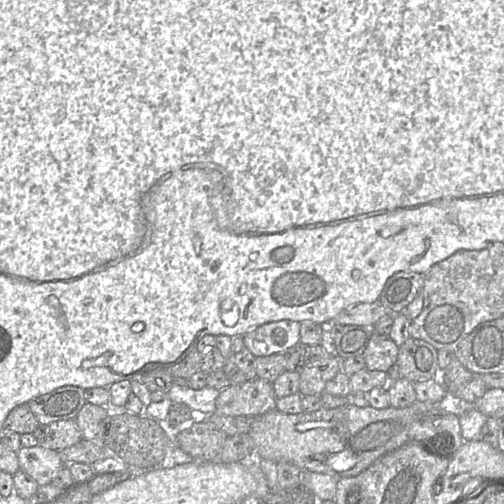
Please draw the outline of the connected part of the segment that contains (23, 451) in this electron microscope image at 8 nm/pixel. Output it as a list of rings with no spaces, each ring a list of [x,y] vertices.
[[[42,446],[21,447],[16,453],[20,470],[30,475],[39,486],[51,483],[64,466],[57,451]]]

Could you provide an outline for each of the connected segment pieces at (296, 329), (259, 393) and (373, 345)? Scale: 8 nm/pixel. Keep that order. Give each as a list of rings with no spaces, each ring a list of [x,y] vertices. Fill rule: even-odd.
[[[292,320],[270,322],[246,333],[243,341],[255,357],[284,353],[300,343],[300,323]]]
[[[256,377],[221,390],[215,402],[215,413],[224,416],[261,416],[275,410],[276,402],[272,384]]]
[[[374,332],[362,354],[365,369],[387,372],[393,364],[397,364],[398,350],[399,347],[389,335]]]

